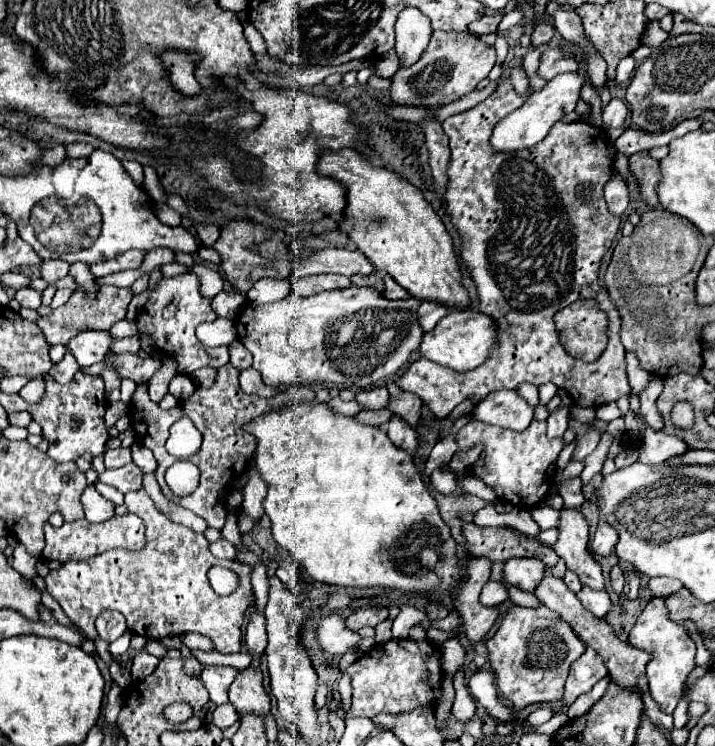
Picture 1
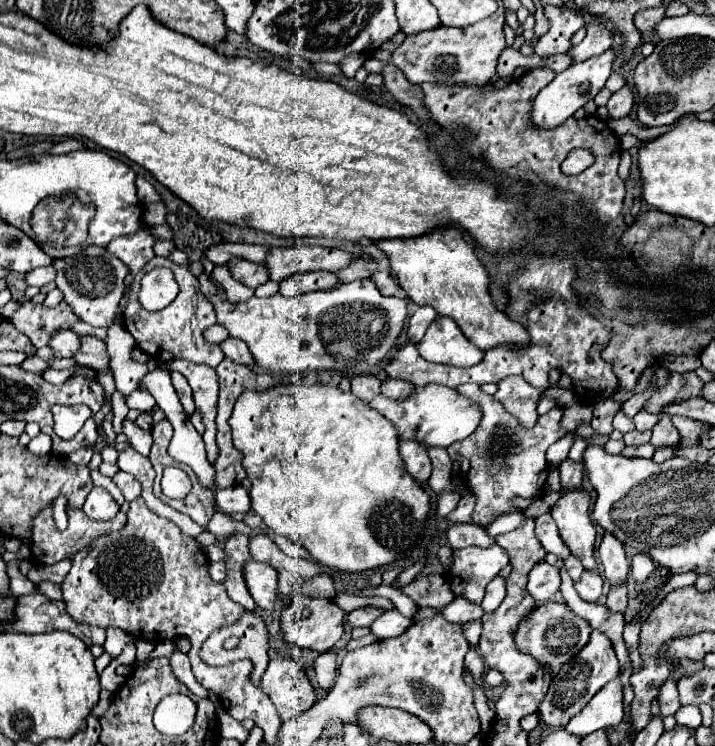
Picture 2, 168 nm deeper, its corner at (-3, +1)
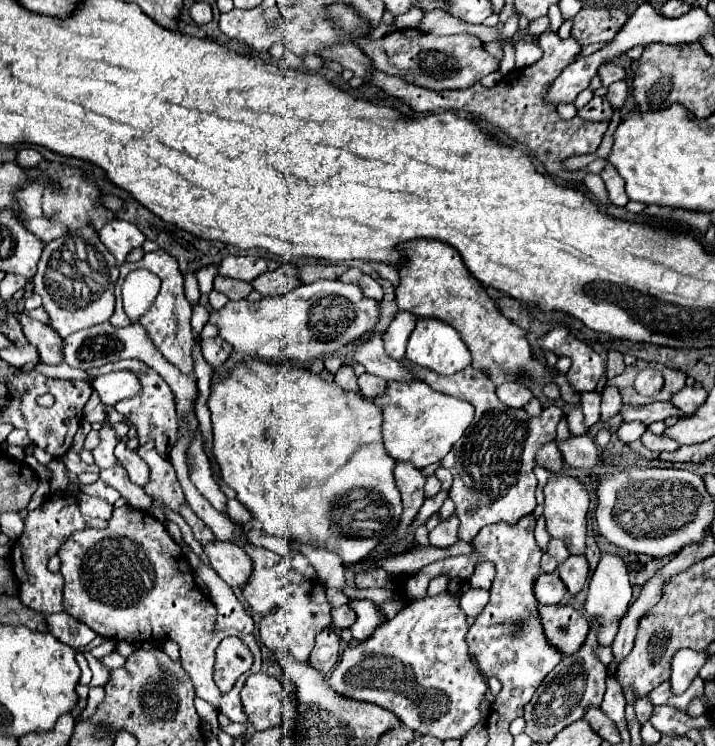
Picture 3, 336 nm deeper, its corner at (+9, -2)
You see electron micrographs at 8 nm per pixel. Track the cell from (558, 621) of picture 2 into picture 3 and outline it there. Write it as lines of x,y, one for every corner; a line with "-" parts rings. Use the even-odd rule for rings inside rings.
570,605
540,607
540,621
548,643
562,655
572,655
580,649
588,635
588,619

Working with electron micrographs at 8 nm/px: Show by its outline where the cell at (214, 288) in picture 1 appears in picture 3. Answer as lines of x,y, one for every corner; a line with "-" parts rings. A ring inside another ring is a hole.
314,281
312,285
302,285
282,297
264,297
258,303
230,301
226,307
212,311
208,323
218,327
218,335
228,341
234,351
248,355
252,359
262,359
266,363
294,363
304,365
316,359
326,359
336,355
342,347
370,333
380,321
380,303
362,295
360,287
346,285
342,281

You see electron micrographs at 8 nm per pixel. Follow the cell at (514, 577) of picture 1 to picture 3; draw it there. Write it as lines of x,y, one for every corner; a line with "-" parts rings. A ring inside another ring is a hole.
542,573
542,575
538,575
538,579
534,583
534,595
540,605
556,605
564,599
566,589
556,573
552,573
552,575

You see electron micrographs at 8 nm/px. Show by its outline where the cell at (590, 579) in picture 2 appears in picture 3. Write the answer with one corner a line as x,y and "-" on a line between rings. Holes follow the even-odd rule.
570,555
562,565
558,565
558,575
564,581
570,595
578,595
588,579
588,561
584,555

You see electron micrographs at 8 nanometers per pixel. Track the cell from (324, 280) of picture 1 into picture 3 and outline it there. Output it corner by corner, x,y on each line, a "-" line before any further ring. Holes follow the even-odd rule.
286,263
276,271
260,275
260,279
252,281
252,287
264,295
264,297
274,297
274,295
286,295
288,291
300,287
300,269
294,263

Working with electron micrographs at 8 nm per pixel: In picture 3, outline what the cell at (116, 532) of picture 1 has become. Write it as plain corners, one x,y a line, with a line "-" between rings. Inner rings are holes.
60,493
60,495
48,495
40,507
28,513
24,520
24,530
22,535
14,545
14,555
12,555
12,571
20,583
20,601
44,615
58,613
62,611
62,579
56,573
48,571
48,559
58,553
62,543
68,539
68,535
82,531
86,527
98,527
104,529
108,521
104,519
88,519
80,515
78,503
74,495

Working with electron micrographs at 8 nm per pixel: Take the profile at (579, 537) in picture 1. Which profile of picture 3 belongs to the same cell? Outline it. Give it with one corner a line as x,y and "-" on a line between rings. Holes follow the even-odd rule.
550,475
544,487
544,519
546,531
552,539
560,539
572,555
586,553
586,513
588,513
588,491
586,487
572,475

